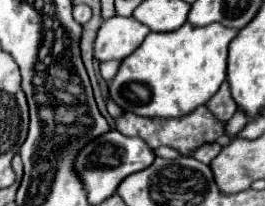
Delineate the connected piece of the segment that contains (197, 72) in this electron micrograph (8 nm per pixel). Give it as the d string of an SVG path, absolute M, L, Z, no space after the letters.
M211 23L195 27L181 25L169 33L149 33L149 37L127 57L115 79L109 83L111 99L123 109L143 117L181 117L205 105L227 75L227 47L237 35L235 29Z

